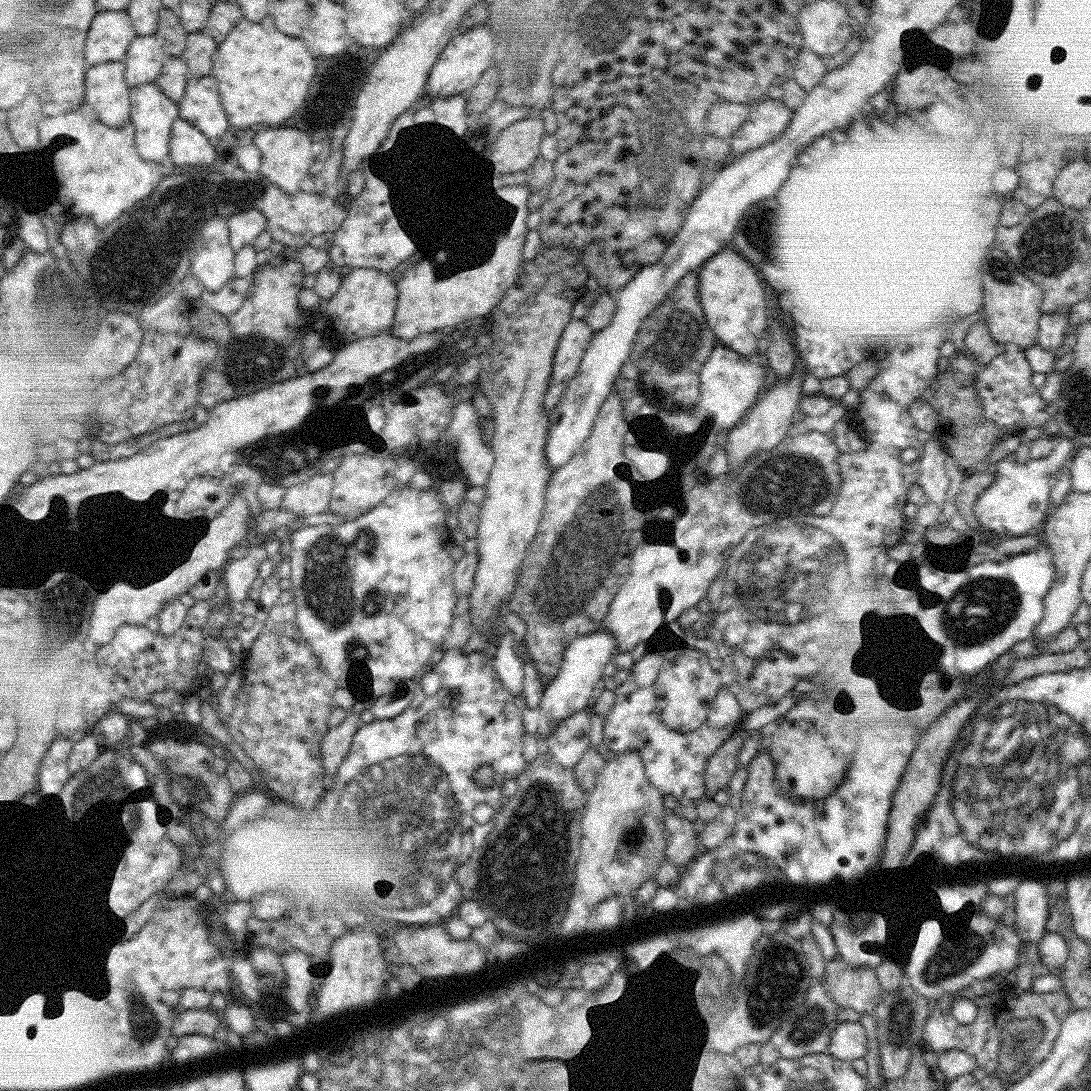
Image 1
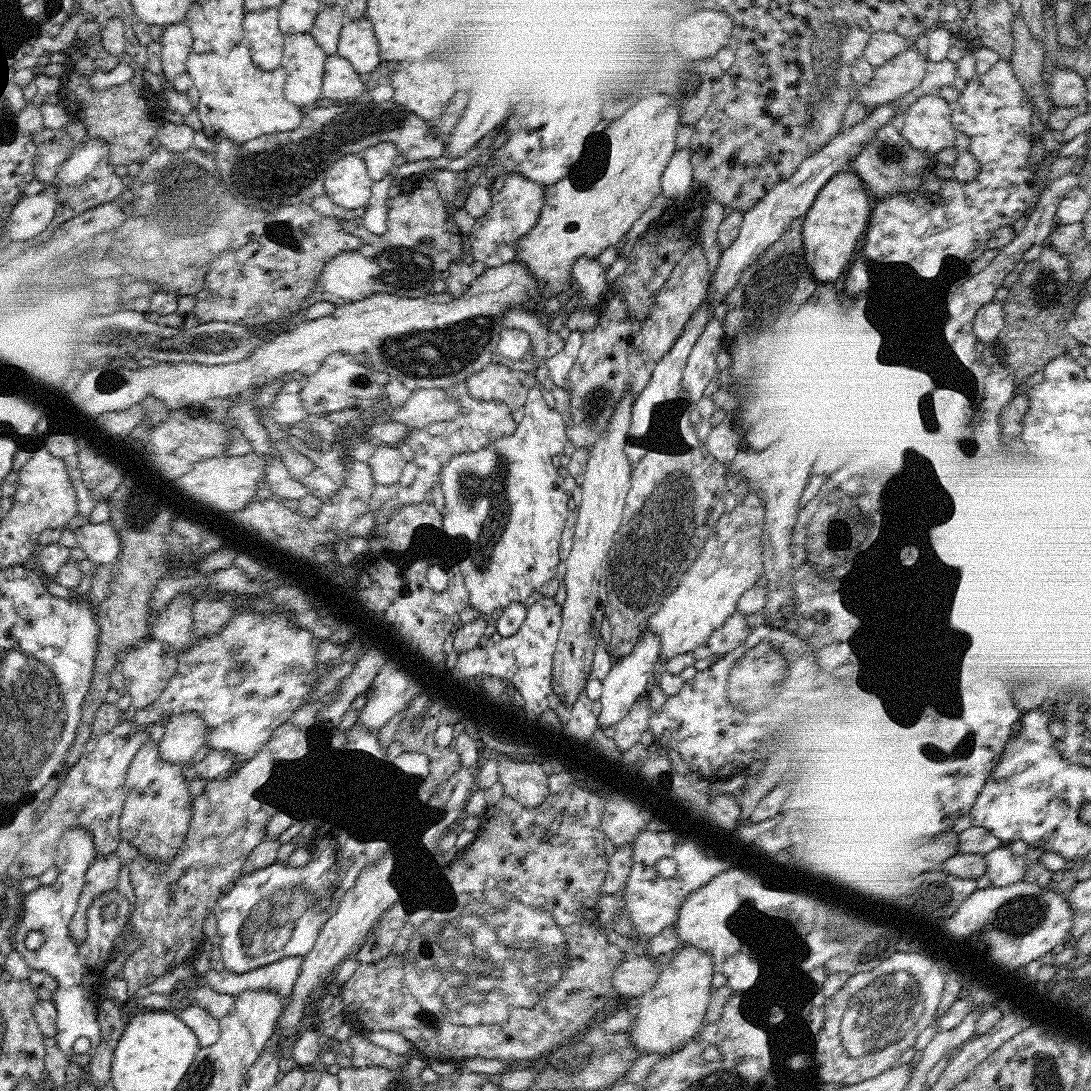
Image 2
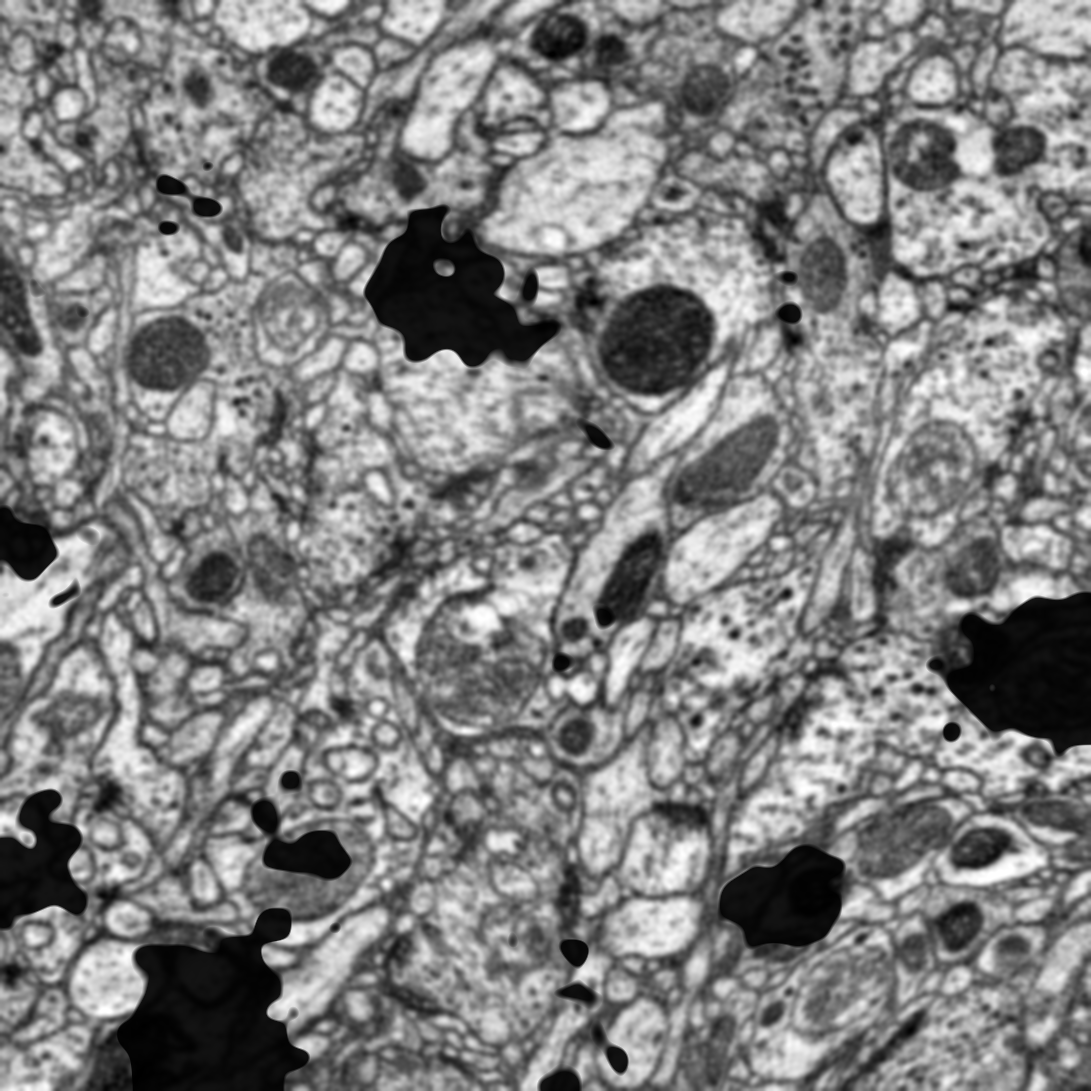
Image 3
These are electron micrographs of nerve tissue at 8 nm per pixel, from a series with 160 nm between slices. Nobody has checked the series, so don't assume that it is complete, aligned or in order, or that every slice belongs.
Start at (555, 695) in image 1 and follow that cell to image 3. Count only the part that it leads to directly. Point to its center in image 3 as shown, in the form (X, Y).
(628, 647)

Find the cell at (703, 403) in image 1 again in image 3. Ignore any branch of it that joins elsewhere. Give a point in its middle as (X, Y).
(899, 307)

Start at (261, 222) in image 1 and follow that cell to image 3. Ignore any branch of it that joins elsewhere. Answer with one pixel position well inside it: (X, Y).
(357, 62)

